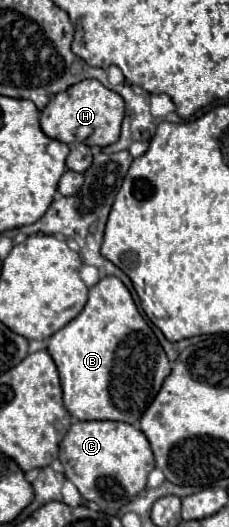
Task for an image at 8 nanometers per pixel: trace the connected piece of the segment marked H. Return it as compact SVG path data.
M83 80L65 92L59 92L45 106L41 112L41 128L49 138L61 140L65 144L83 142L87 146L109 146L119 140L123 110L125 102L117 92L105 88L99 80Z

